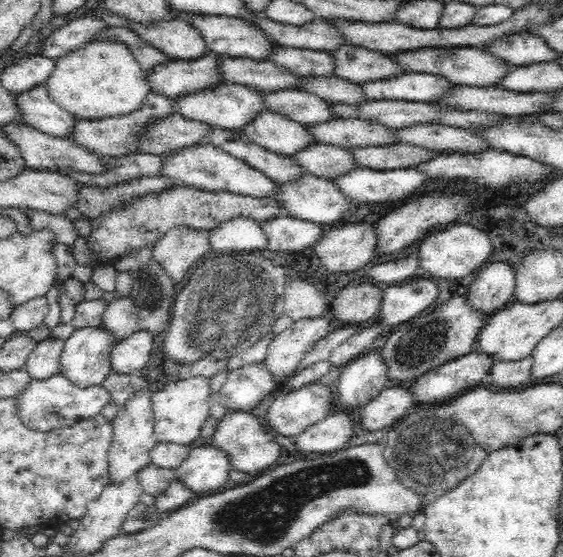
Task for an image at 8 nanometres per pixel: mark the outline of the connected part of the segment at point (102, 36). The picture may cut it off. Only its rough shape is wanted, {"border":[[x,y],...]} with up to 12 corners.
{"border":[[125,27],[104,28],[91,39],[123,42],[145,73],[169,59]]}

